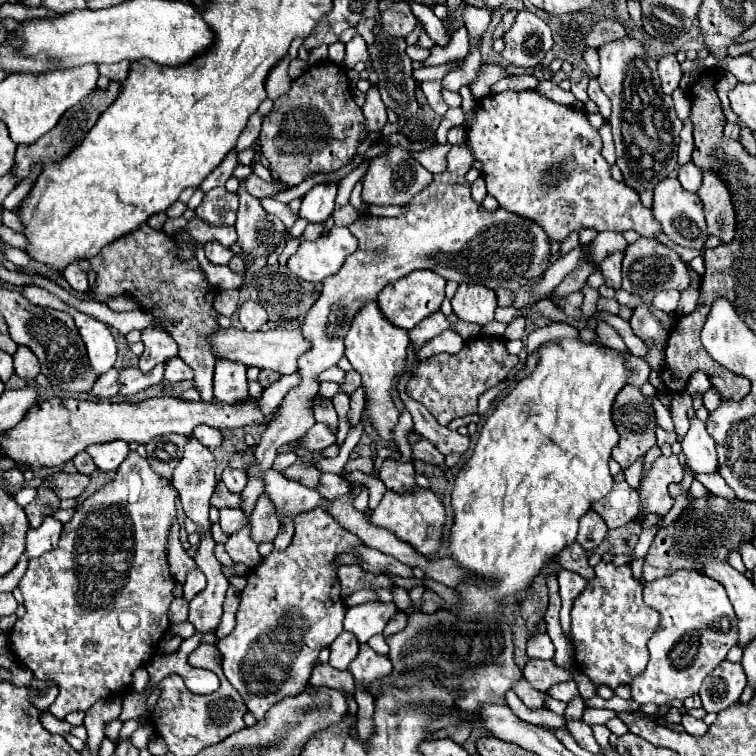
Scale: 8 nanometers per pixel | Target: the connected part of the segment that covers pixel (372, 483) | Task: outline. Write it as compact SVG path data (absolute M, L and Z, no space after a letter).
M362 471L345 473L344 478L349 481L351 487L355 484L355 480L356 483L362 483L364 487L368 487L368 493L370 493L370 509L376 509L376 507L378 507L380 499L382 499L382 497L384 497L384 493L386 493L386 485L384 485L380 479L370 477L370 475L362 473Z

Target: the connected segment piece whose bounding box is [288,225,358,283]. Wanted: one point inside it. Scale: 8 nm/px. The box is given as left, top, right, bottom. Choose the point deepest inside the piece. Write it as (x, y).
(315, 260)

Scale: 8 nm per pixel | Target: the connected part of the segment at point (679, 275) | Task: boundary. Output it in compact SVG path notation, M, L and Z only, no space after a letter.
M640 237L638 241L628 245L624 261L622 261L622 289L650 303L652 297L656 297L656 293L664 289L684 291L688 289L688 285L690 285L688 267L672 247L662 245L656 239L648 239L648 237Z

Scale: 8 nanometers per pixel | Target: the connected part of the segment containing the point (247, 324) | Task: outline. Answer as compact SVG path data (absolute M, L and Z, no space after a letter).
M246 301L240 307L240 323L246 331L258 331L266 321L268 321L268 313L266 309L256 303L256 301Z

